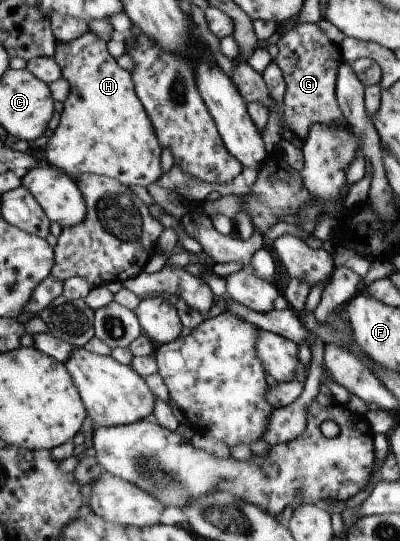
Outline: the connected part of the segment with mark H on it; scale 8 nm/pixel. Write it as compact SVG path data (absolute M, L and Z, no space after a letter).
M90 30L72 42L57 42L54 58L62 67L62 78L66 78L72 88L68 100L63 103L59 125L46 146L49 164L64 170L73 178L84 174L106 175L128 186L143 188L158 182L164 174L162 143L158 140L157 128L154 128L145 105L138 98L133 72L124 70L110 54L109 44L97 38Z

